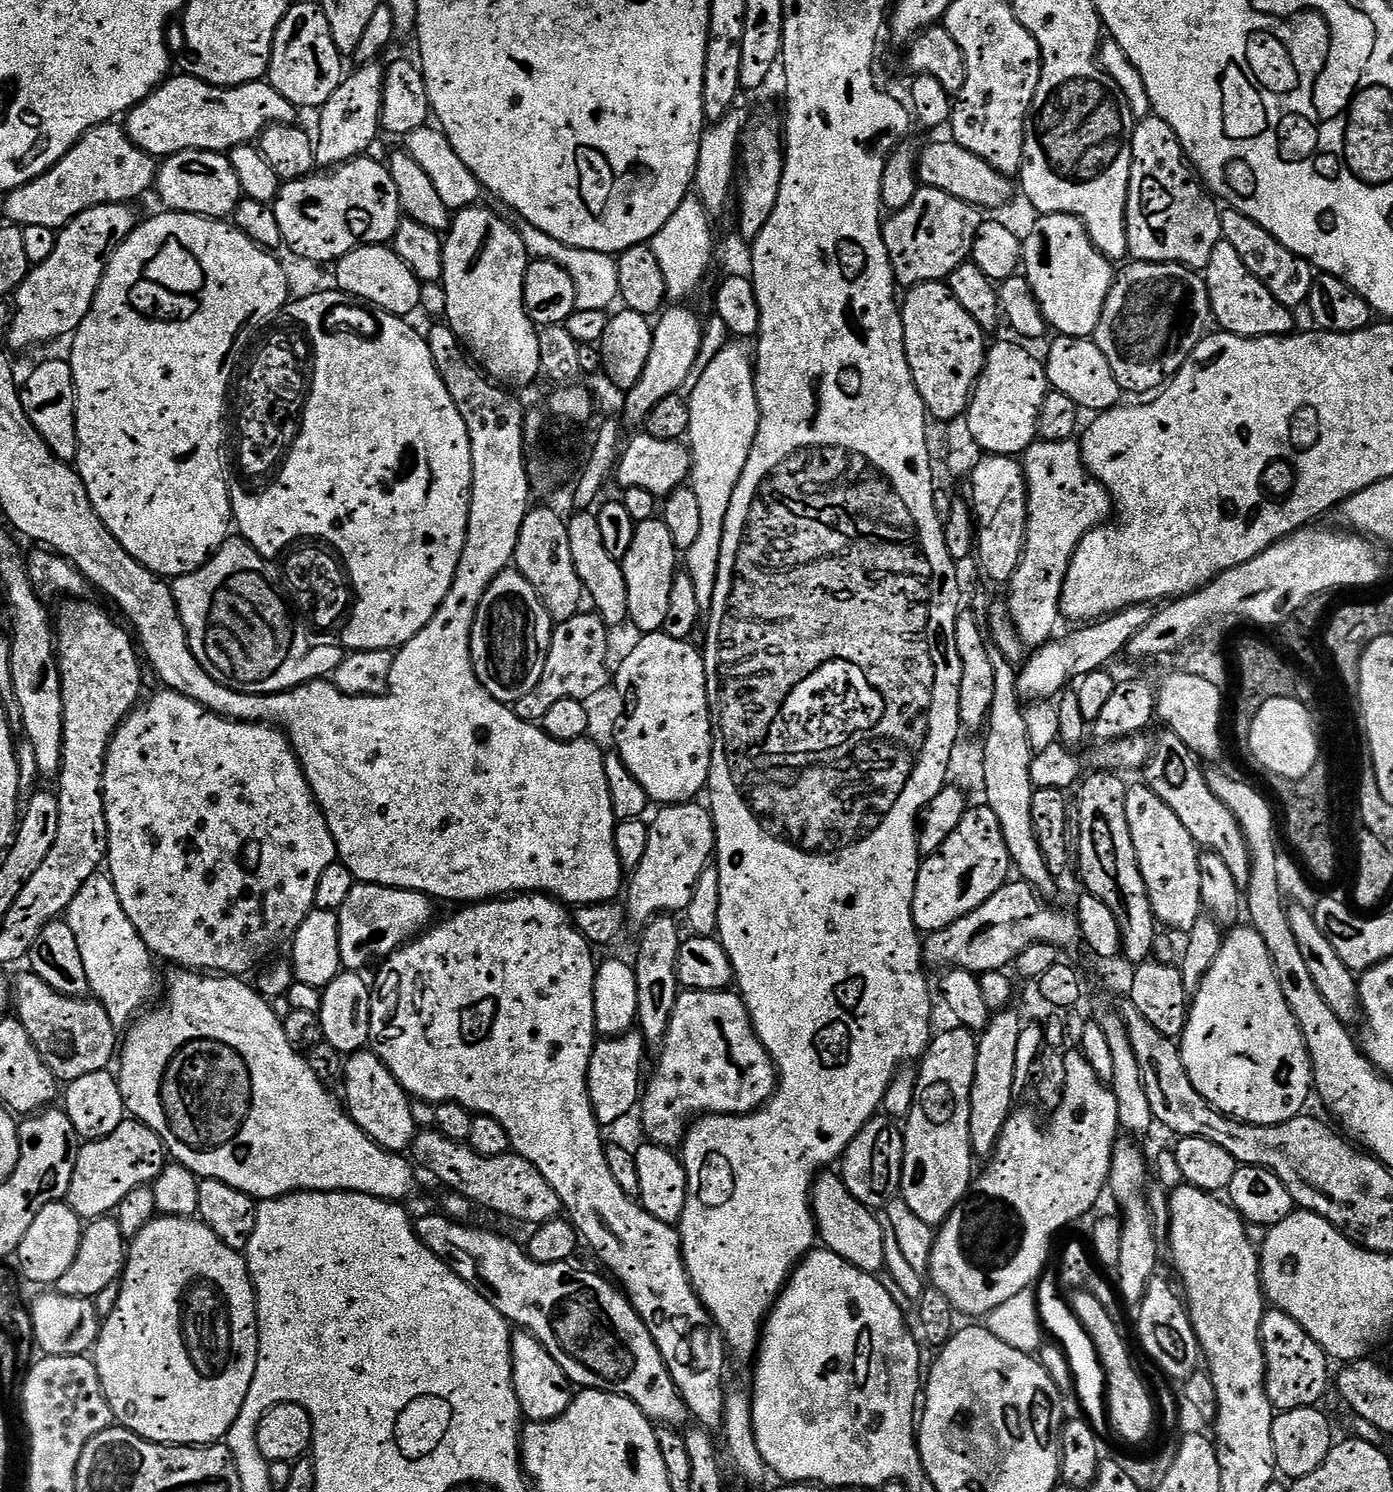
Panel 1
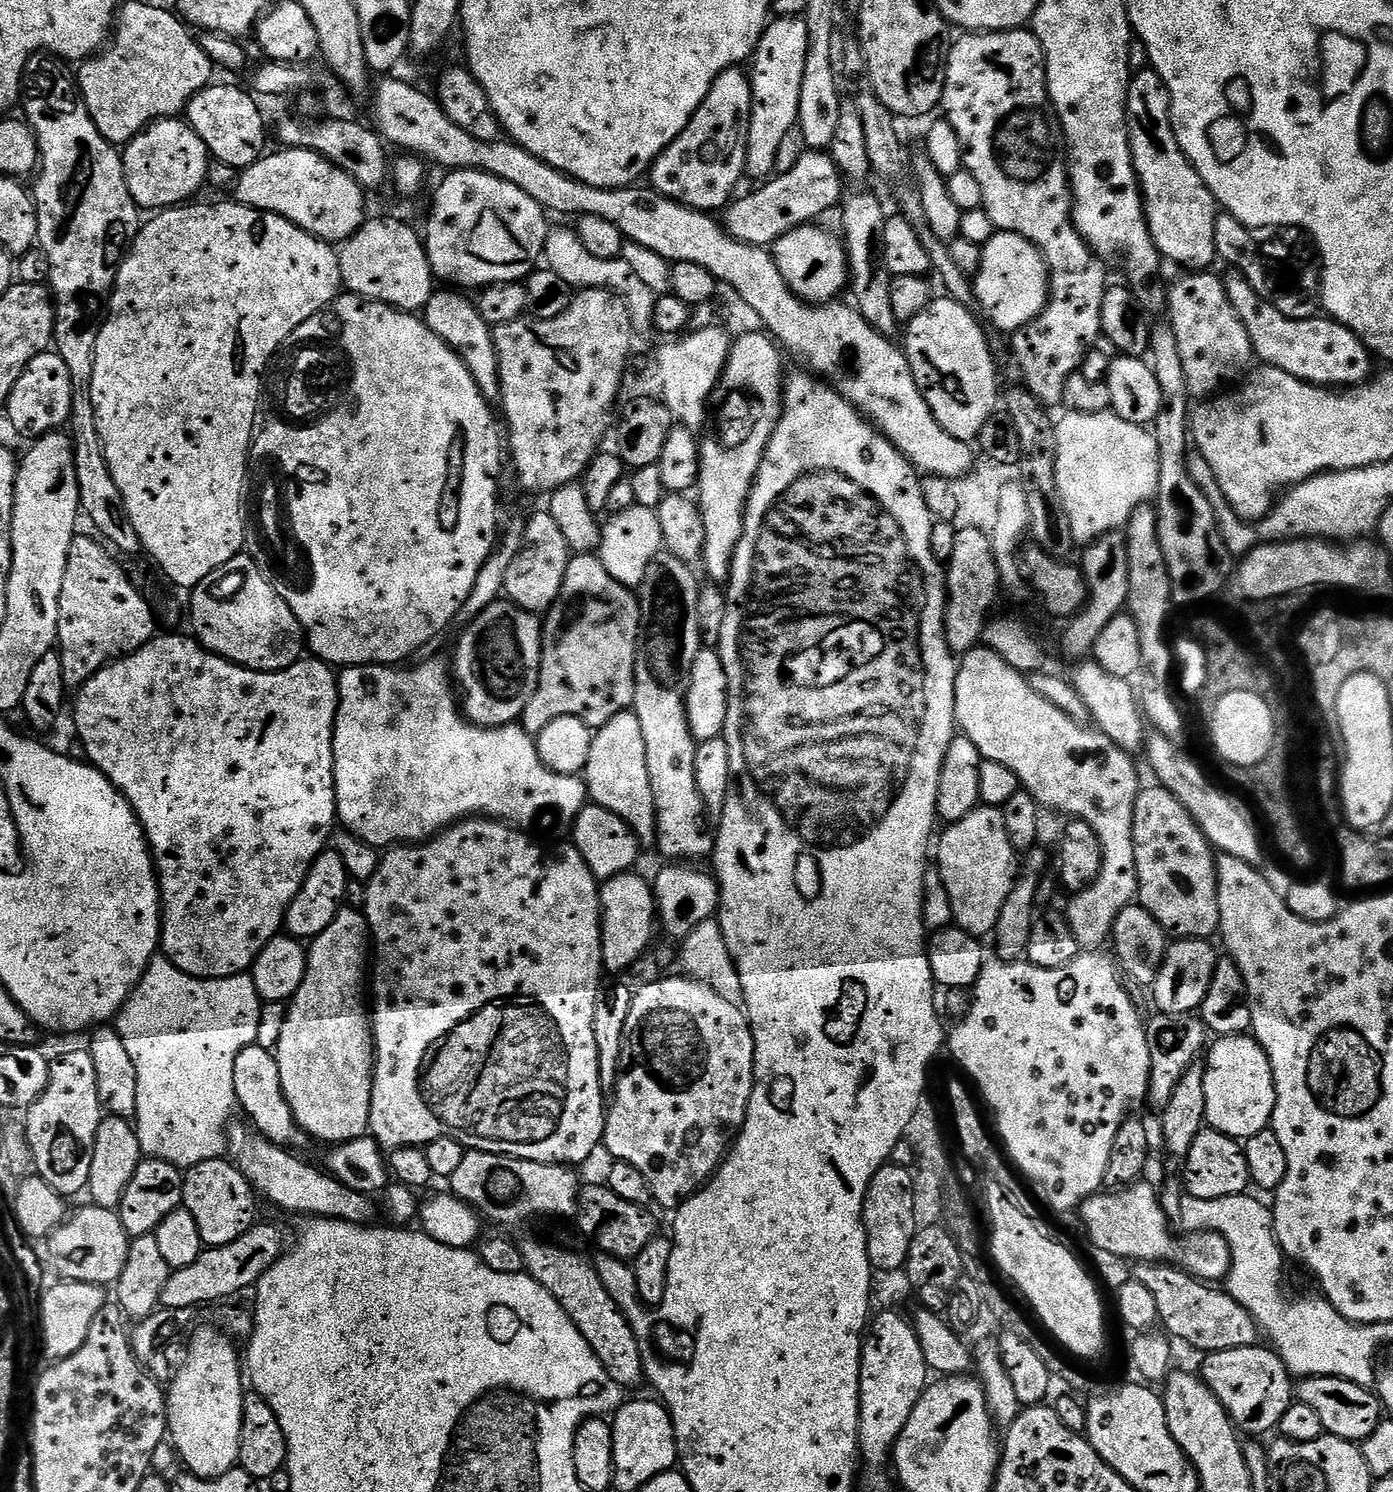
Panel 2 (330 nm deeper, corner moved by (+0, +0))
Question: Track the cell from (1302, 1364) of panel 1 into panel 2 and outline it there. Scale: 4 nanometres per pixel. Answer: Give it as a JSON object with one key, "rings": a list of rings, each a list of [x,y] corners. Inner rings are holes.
{"rings":[[[1268,1346],[1254,1348],[1235,1348],[1234,1350],[1222,1350],[1221,1352],[1209,1352],[1203,1357],[1204,1372],[1202,1379],[1204,1385],[1209,1388],[1220,1400],[1222,1406],[1228,1412],[1232,1423],[1241,1433],[1249,1432],[1249,1437],[1260,1438],[1263,1432],[1268,1432],[1279,1425],[1282,1414],[1294,1403],[1294,1383],[1288,1367],[1280,1361],[1280,1357]]]}

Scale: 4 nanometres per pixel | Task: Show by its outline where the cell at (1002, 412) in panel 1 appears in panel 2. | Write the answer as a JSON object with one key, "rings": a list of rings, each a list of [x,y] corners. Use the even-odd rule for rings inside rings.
{"rings":[[[936,298],[914,319],[907,321],[908,333],[904,332],[902,336],[902,351],[912,377],[934,418],[946,434],[965,442],[979,437],[986,418],[997,411],[1002,396],[1000,384],[996,381],[996,360],[992,357],[992,348],[980,329],[981,321],[976,321],[972,315],[973,309],[952,299]]]}

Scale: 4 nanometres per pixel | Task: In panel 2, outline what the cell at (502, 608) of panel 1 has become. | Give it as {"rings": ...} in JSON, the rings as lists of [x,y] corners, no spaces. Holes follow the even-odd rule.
{"rings":[[[497,602],[482,610],[482,614],[478,614],[461,631],[464,633],[456,644],[454,680],[462,697],[462,711],[472,723],[479,724],[482,728],[501,728],[502,725],[519,721],[523,717],[526,702],[530,702],[540,677],[541,627],[541,621],[533,613],[522,610],[511,602]]]}

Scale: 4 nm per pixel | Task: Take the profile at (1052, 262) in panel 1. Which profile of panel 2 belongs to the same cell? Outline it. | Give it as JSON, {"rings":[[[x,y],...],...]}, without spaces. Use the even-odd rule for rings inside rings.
{"rings":[[[997,231],[983,250],[982,266],[974,277],[976,303],[984,311],[985,321],[988,319],[1000,332],[1014,333],[1038,318],[1048,305],[1048,264],[1029,240],[1013,232]]]}

